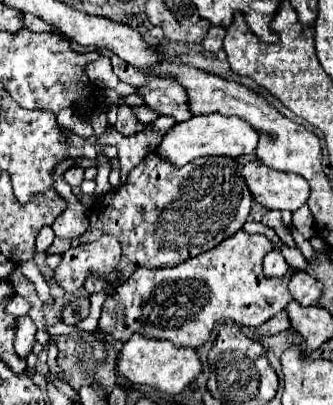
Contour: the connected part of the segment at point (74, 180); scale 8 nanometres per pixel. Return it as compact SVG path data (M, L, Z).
M71 166L65 170L65 180L69 186L79 186L83 182L83 168L81 166Z

